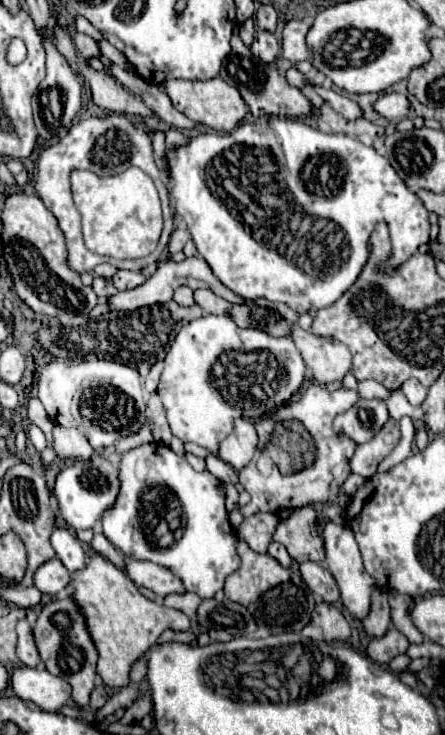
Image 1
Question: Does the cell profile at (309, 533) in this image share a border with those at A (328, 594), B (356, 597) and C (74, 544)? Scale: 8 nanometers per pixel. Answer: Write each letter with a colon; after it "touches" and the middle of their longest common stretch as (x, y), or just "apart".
A: touches (310, 560)
B: touches (322, 542)
C: apart

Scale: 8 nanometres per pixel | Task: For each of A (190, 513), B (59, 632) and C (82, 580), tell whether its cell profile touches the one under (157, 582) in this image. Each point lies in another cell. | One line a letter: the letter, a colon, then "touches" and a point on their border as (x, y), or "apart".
A: touches (159, 565)
B: apart
C: touches (129, 578)

